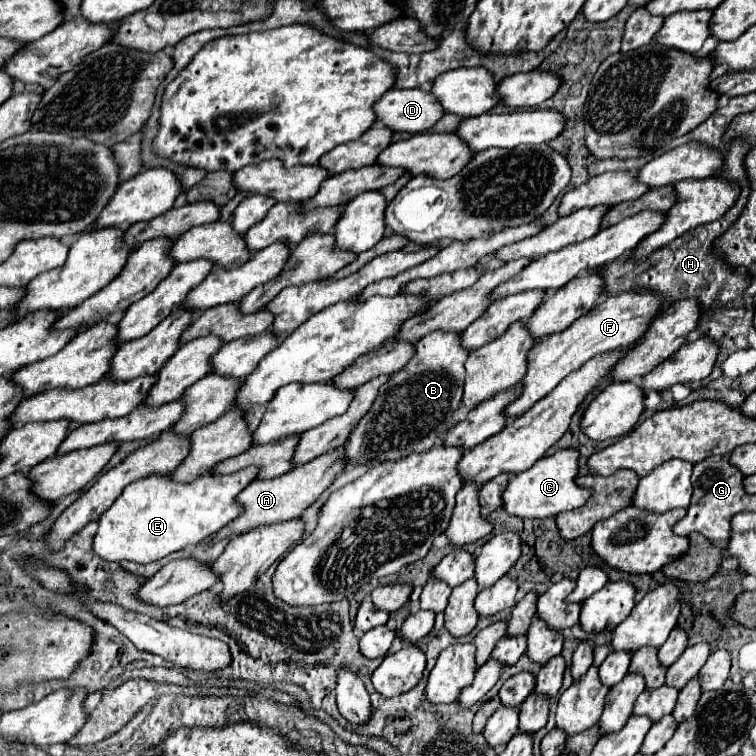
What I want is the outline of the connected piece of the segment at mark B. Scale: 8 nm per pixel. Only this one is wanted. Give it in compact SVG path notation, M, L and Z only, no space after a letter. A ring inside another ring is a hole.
M436 330L416 344L416 356L380 388L372 410L358 422L344 444L352 466L362 462L378 464L400 460L412 452L424 452L434 446L436 436L452 428L452 414L462 400L462 382L466 376L464 362L468 350L460 342L460 332Z

